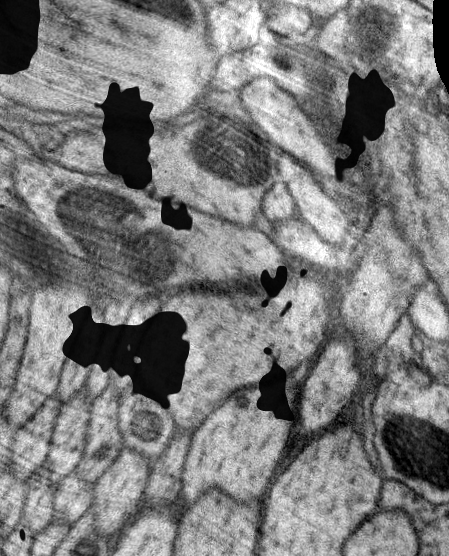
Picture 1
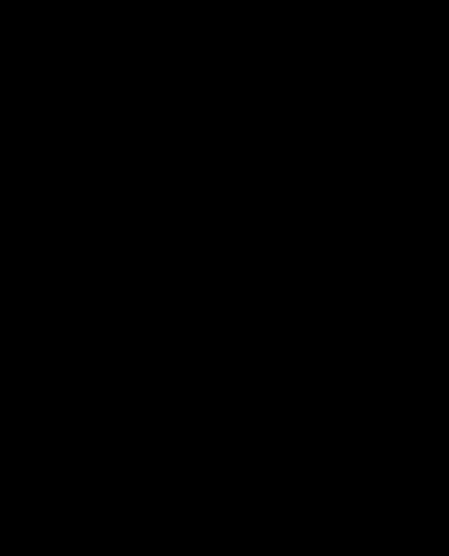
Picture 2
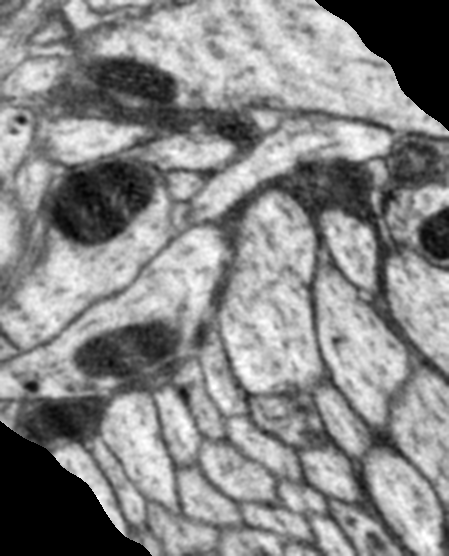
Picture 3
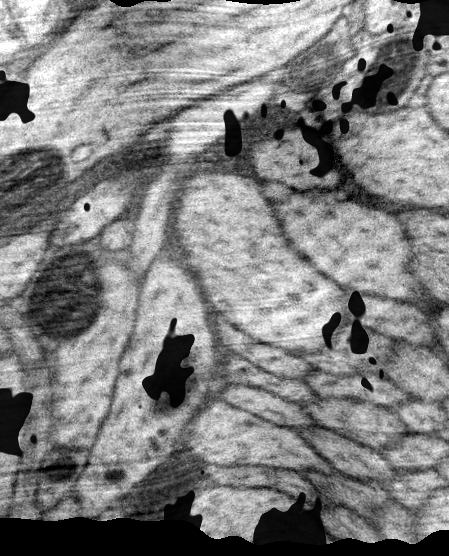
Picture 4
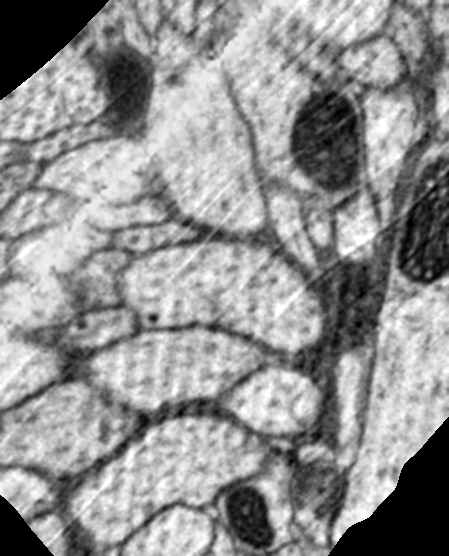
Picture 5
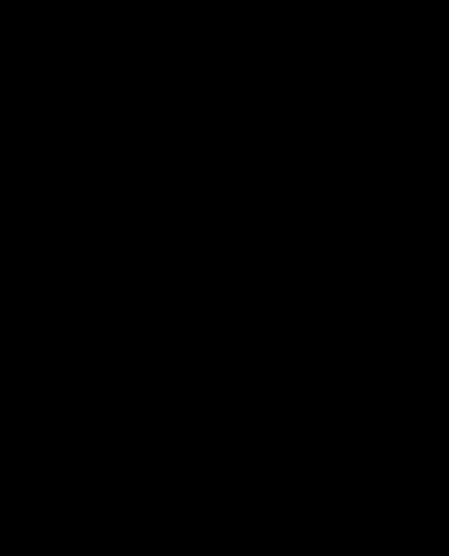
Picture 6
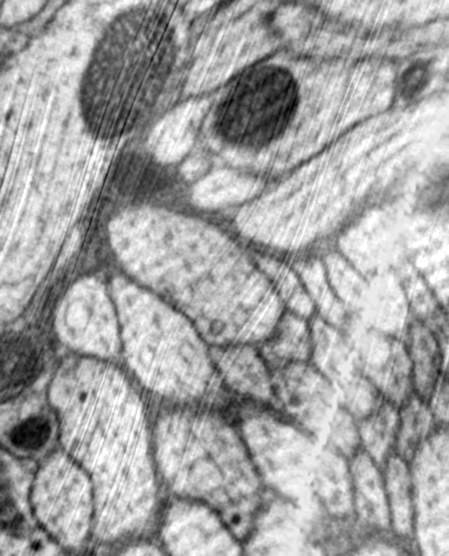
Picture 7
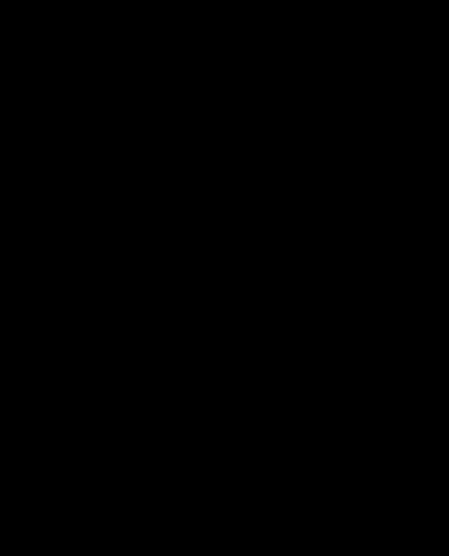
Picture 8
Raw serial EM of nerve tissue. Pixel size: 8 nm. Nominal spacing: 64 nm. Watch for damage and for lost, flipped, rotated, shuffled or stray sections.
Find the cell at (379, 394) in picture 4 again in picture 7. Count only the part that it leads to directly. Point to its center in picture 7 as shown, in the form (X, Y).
(324, 343)

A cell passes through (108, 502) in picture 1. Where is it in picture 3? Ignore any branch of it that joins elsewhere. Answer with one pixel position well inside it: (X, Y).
(329, 468)

